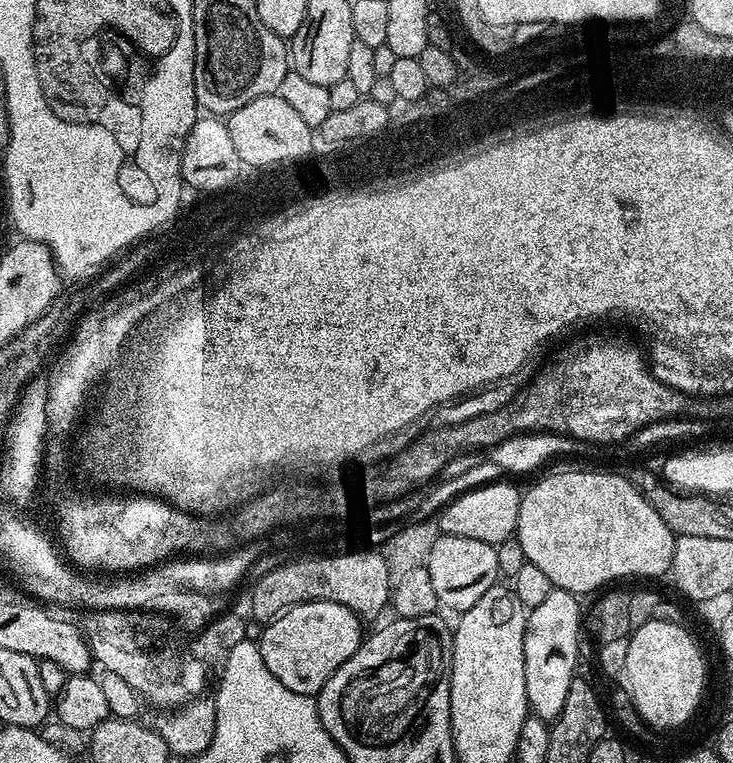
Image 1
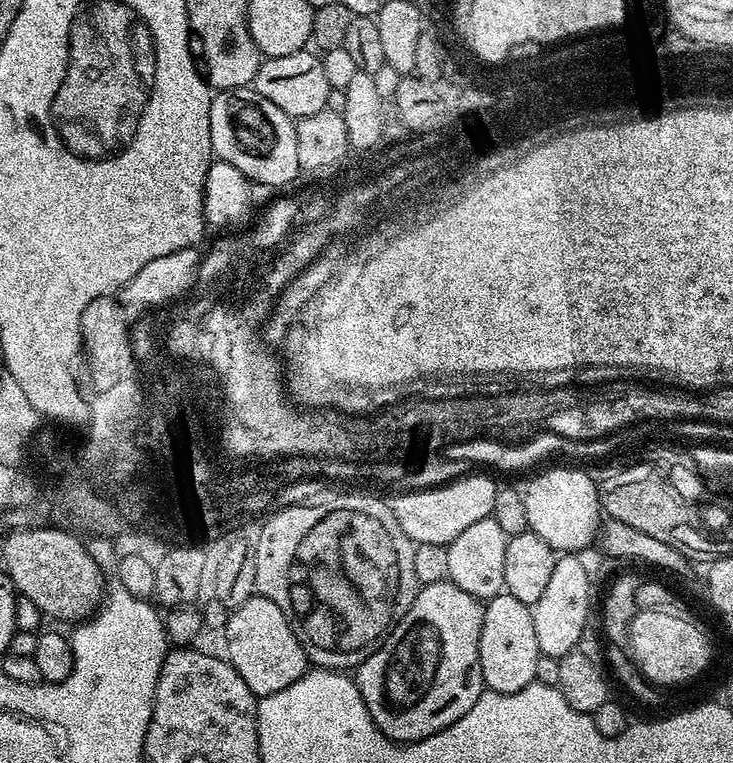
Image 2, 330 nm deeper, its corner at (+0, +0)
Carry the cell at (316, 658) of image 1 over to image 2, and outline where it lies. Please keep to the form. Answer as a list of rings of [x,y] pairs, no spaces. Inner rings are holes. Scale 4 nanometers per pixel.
[[[254,594],[249,600],[242,602],[242,606],[231,609],[229,616],[232,617],[229,618],[228,625],[224,628],[224,636],[228,639],[226,659],[246,682],[246,686],[250,686],[250,690],[256,697],[278,694],[282,690],[286,690],[286,686],[298,682],[298,678],[302,678],[304,673],[309,671],[310,661],[304,653],[304,645],[300,643],[294,630],[288,625],[287,614],[278,610],[278,606],[274,606],[274,602],[270,602],[270,598]]]

